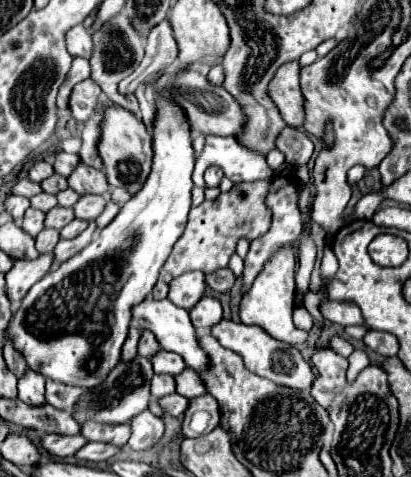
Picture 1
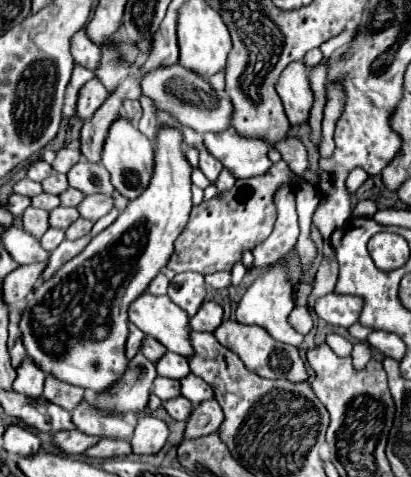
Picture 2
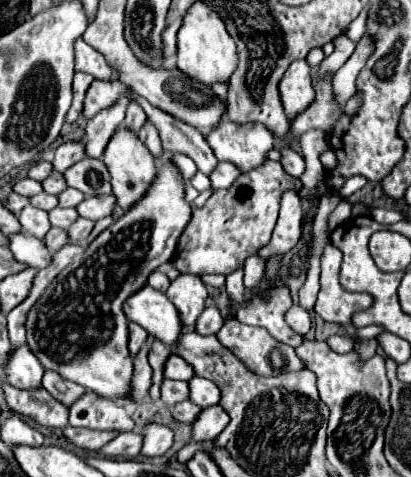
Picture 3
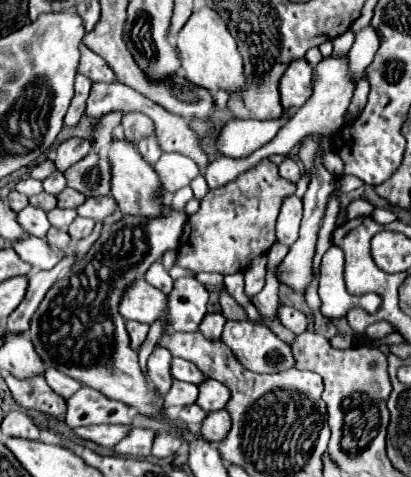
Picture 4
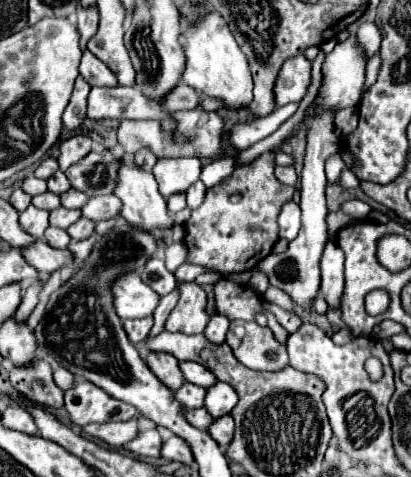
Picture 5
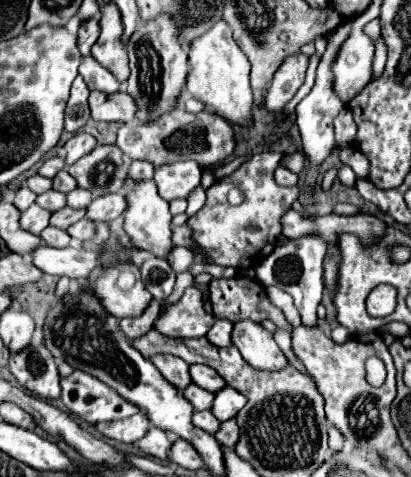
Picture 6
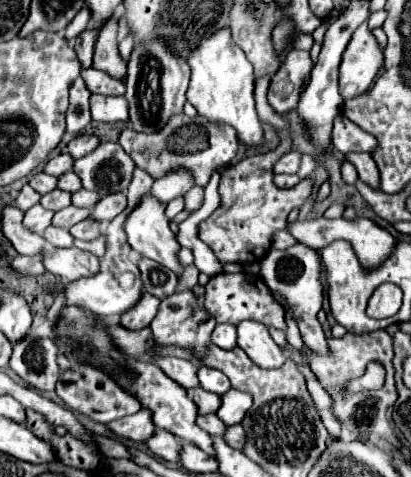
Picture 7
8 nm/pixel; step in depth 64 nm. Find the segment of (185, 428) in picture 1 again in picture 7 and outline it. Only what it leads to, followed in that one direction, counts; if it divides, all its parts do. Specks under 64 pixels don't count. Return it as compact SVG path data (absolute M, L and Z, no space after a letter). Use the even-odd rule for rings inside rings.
M228 426L228 432L224 434L224 440L236 448L236 450L244 450L244 444L246 444L246 432L242 426Z

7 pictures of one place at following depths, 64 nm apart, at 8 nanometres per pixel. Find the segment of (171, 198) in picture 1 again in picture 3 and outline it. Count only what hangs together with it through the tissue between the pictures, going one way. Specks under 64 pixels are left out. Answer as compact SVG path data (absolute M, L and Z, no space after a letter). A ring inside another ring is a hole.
M164 162L158 168L158 176L150 186L148 194L134 204L122 218L112 222L88 248L86 252L68 268L64 268L58 278L44 290L40 300L32 306L26 320L26 342L38 356L44 368L50 368L104 398L128 400L134 372L134 356L128 350L128 320L122 312L122 304L138 288L144 286L148 274L158 266L166 264L178 244L182 228L188 224L192 208L184 202L184 182L176 166Z

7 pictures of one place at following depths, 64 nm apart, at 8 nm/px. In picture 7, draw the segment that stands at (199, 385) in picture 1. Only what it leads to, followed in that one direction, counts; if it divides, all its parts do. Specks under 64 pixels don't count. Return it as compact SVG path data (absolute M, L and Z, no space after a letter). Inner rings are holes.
M230 390L222 396L222 406L218 412L218 418L224 420L226 426L234 426L234 424L242 424L246 412L252 406L252 396L248 392L240 392L240 390Z

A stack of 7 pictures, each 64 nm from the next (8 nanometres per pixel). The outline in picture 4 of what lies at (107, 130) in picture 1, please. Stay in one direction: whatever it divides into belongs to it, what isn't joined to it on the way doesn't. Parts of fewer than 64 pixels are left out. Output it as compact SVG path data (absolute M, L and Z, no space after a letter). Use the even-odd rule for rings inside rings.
M112 140L108 150L108 160L112 164L112 196L118 202L118 210L124 216L144 216L144 218L158 218L164 212L162 204L162 188L154 168L142 160L136 146L128 140Z

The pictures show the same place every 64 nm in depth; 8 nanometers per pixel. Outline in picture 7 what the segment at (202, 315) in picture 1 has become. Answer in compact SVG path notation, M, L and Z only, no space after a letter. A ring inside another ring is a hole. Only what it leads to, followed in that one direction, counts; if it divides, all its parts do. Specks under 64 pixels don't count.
M218 324L212 332L212 342L222 350L232 350L236 346L236 326Z

